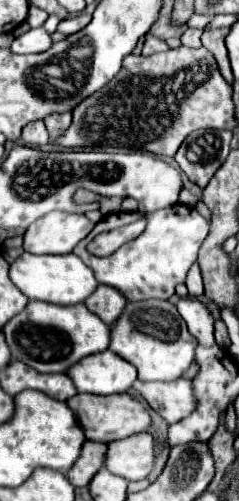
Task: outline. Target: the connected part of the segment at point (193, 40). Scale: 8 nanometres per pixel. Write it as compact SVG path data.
M186 28L184 34L180 36L182 40L182 46L186 48L200 48L202 42L200 42L200 36L202 36L202 30L194 30L194 28Z

